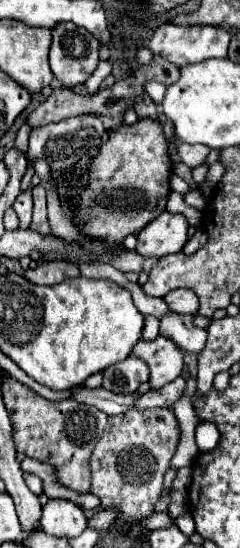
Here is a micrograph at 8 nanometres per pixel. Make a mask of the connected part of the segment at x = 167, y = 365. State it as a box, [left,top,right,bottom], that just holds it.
[130,335,182,391]

